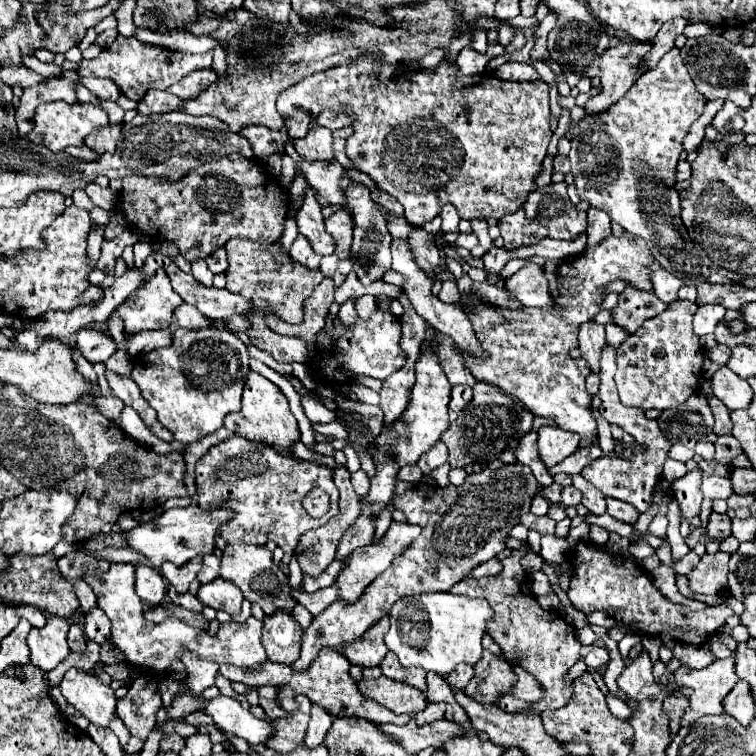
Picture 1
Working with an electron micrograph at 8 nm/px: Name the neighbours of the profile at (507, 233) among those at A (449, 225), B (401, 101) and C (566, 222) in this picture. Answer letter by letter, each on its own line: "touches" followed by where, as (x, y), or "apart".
A: apart
B: touches (510, 213)
C: touches (535, 219)

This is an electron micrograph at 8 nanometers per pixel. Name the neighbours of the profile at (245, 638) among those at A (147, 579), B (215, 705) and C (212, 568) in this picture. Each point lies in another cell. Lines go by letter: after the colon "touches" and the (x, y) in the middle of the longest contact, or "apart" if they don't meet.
A: touches (135, 588)
B: apart
C: apart

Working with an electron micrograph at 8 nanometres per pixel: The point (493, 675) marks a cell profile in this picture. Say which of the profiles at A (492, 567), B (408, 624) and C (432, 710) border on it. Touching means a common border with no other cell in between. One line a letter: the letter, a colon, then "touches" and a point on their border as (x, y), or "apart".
A: apart
B: touches (479, 660)
C: apart

